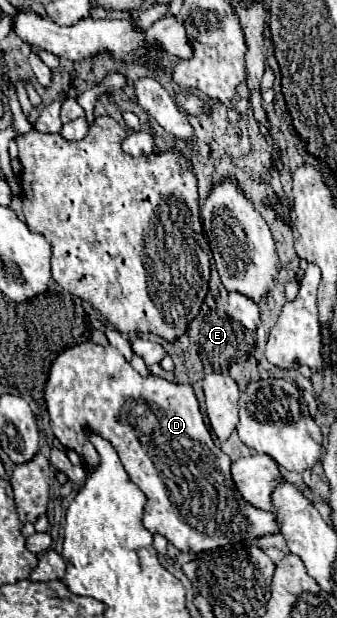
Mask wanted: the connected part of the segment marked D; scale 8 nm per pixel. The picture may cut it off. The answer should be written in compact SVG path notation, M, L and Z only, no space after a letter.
M87 341L65 349L53 361L49 379L45 383L45 403L51 419L49 425L55 437L67 449L81 453L89 469L97 467L99 457L95 447L91 447L91 443L85 439L83 427L89 427L91 431L103 435L115 447L129 479L147 497L143 525L153 535L163 535L179 551L201 553L241 539L261 537L279 531L273 513L255 509L253 505L245 503L237 493L237 487L229 473L231 459L213 443L213 437L203 423L203 415L199 411L199 403L191 385L169 383L157 375L141 377L115 347L103 347Z

